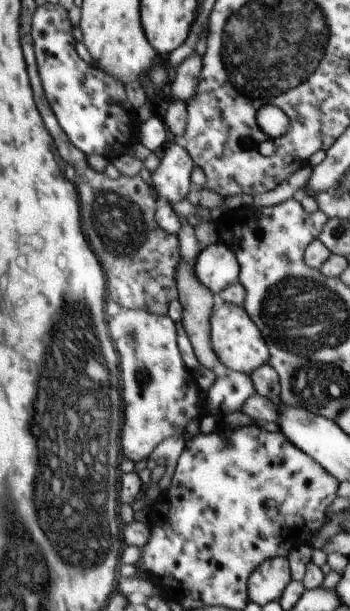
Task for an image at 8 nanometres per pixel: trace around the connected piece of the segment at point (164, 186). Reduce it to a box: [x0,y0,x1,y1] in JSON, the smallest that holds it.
[151,142,194,204]

